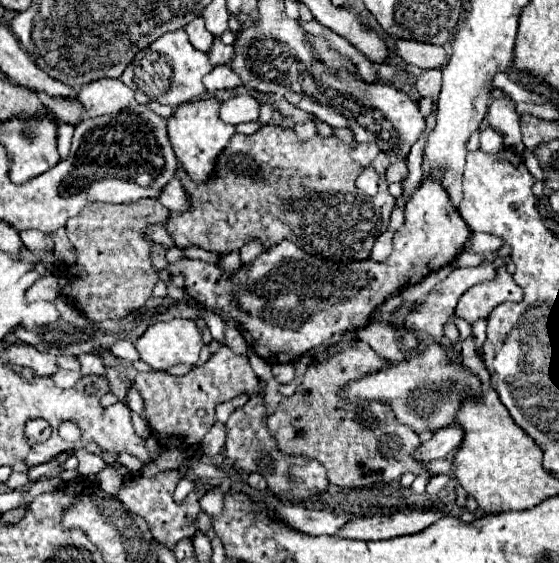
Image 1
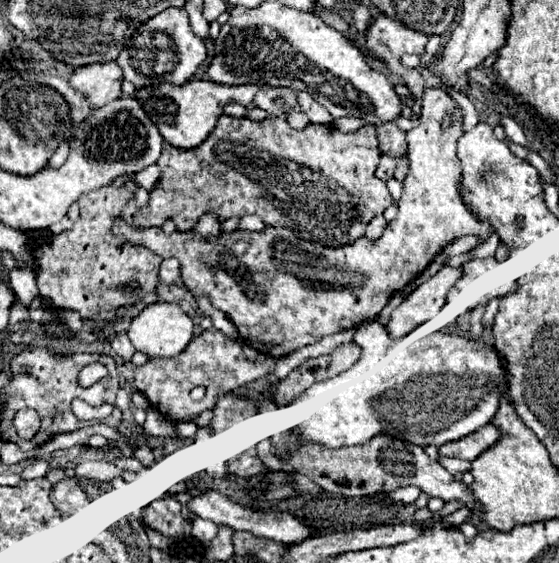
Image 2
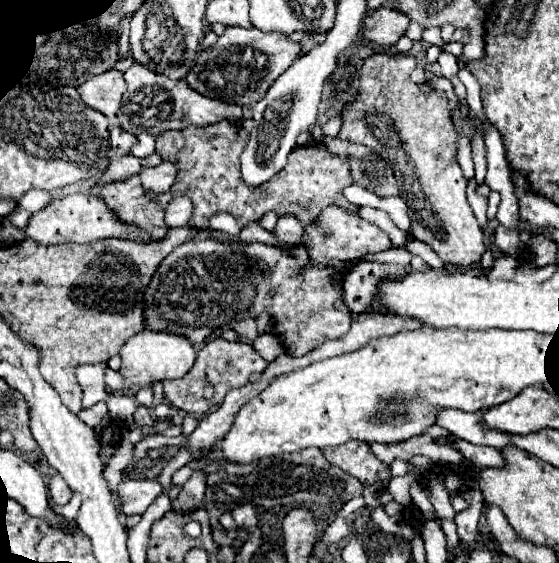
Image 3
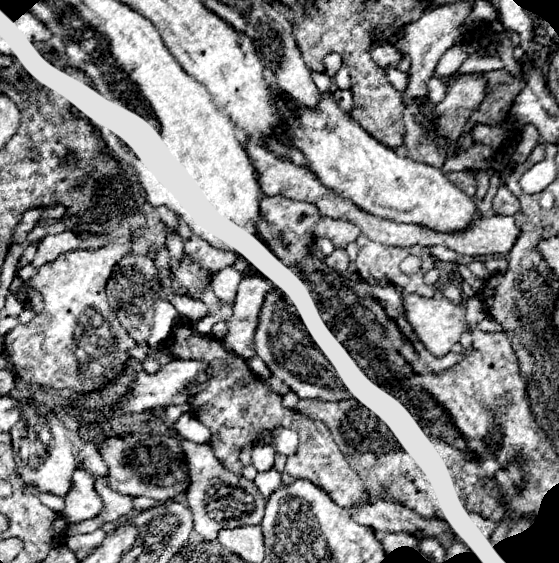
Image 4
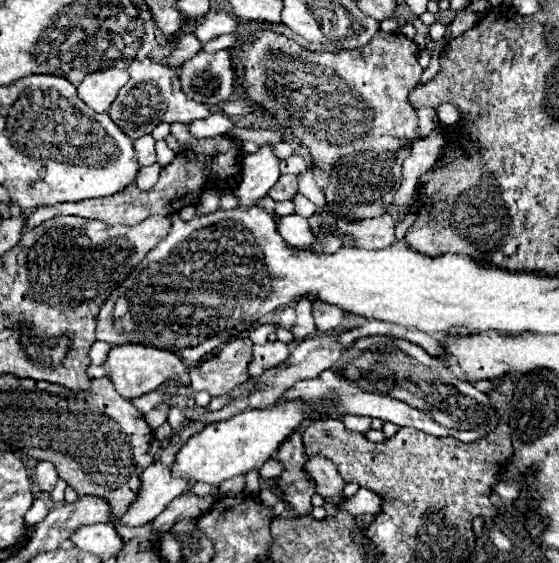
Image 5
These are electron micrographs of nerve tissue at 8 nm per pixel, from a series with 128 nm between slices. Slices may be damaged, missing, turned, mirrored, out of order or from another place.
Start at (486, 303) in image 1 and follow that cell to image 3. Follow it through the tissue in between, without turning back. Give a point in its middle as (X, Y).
(412, 131)

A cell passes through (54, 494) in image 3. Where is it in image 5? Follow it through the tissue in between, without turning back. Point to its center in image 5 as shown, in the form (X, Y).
(47, 477)

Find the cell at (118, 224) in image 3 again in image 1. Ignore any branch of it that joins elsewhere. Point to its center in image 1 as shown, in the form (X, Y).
(291, 301)

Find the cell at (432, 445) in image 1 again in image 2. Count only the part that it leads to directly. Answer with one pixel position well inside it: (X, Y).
(468, 449)

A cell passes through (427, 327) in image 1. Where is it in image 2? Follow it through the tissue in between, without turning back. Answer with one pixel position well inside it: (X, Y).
(424, 306)

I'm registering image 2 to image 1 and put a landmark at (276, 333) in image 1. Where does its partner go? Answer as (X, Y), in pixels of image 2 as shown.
(269, 320)

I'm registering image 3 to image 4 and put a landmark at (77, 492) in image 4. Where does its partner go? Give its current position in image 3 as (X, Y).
(251, 9)

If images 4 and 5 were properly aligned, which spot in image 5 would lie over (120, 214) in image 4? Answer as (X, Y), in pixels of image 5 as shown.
(435, 215)

